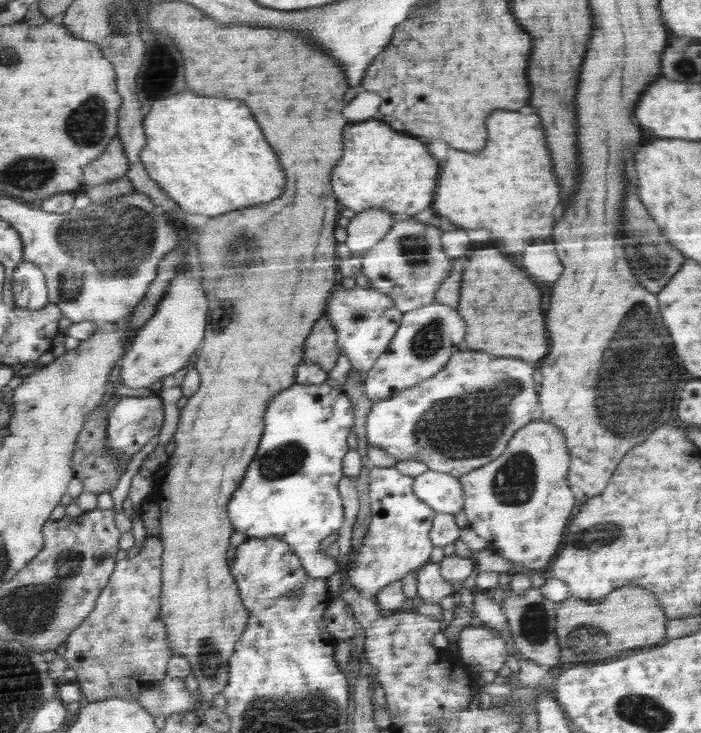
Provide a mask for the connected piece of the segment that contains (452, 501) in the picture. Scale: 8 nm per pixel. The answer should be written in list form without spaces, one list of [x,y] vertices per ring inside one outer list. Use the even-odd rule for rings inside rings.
[[[428,469],[420,474],[413,484],[413,491],[418,497],[426,501],[430,508],[438,508],[438,512],[442,514],[455,515],[465,507],[465,491],[461,481],[457,477],[443,472]]]

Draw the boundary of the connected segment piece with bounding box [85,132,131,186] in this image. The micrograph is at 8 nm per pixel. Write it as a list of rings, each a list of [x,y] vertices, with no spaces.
[[[121,132],[114,139],[109,150],[94,162],[88,165],[85,171],[87,186],[100,186],[101,184],[112,183],[126,177],[131,170],[131,161],[126,154],[124,143],[120,139]]]

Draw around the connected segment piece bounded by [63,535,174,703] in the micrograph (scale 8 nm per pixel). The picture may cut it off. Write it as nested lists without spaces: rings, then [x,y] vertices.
[[[148,535],[142,551],[133,558],[119,561],[116,570],[98,598],[96,611],[68,638],[64,653],[69,668],[77,671],[85,702],[100,702],[118,696],[141,700],[145,688],[164,680],[174,656],[167,639],[166,626],[158,618],[164,545]]]

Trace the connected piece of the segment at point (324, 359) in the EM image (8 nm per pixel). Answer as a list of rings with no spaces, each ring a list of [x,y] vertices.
[[[326,316],[318,319],[313,329],[314,336],[305,340],[304,360],[317,364],[328,373],[338,358],[337,330]]]

